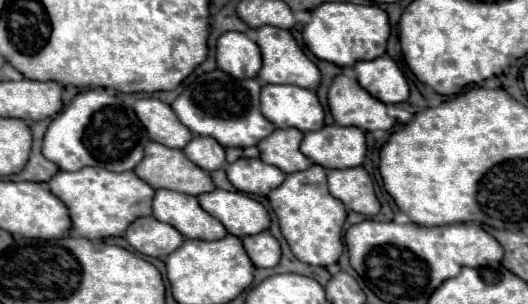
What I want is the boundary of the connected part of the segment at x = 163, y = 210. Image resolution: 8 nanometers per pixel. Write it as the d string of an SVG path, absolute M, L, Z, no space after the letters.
M157 190L153 198L153 216L175 226L185 238L221 240L227 236L225 226L211 214L205 214L195 196L183 192Z

